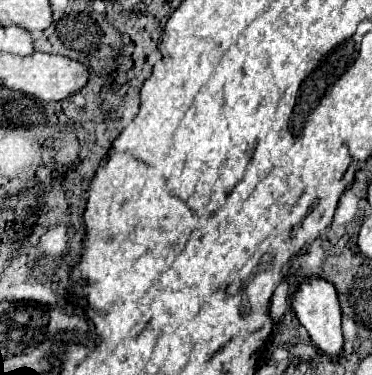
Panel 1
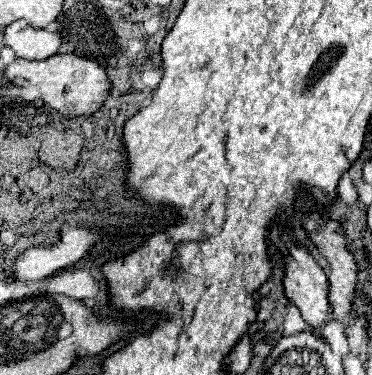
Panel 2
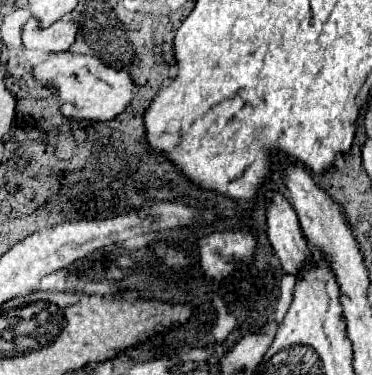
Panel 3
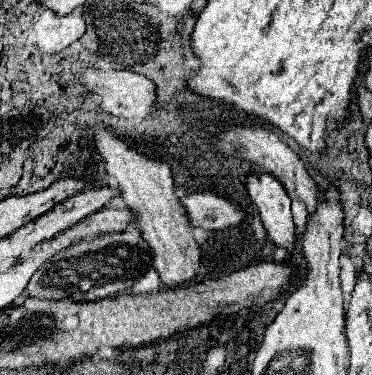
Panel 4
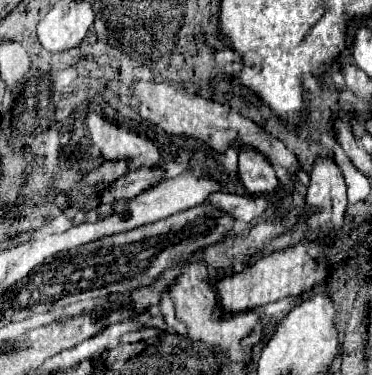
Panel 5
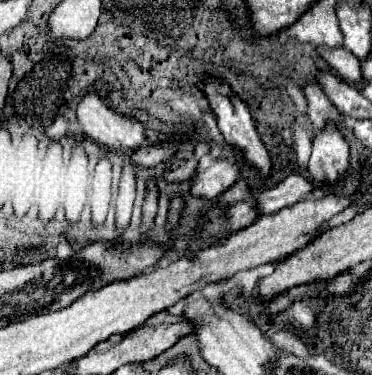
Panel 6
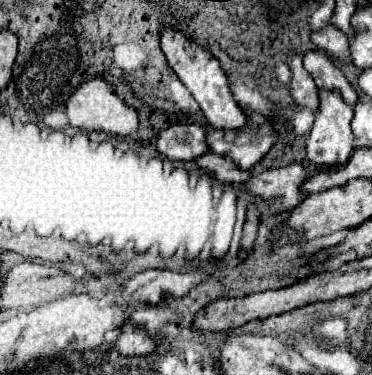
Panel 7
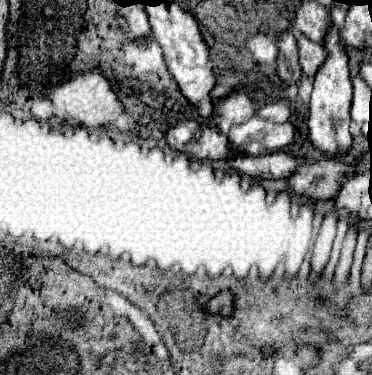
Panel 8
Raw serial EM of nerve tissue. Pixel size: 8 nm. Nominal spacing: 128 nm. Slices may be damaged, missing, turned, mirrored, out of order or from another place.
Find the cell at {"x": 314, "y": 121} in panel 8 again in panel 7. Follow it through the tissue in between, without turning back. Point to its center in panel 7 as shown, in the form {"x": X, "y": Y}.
{"x": 331, "y": 144}

